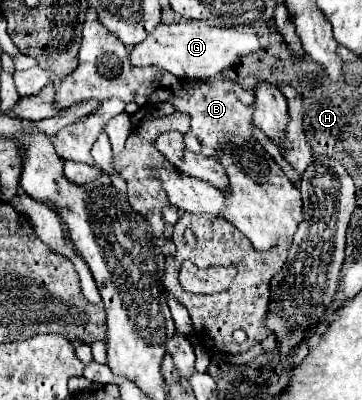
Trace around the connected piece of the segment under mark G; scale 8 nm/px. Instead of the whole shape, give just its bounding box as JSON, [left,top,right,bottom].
[129,24,263,78]

